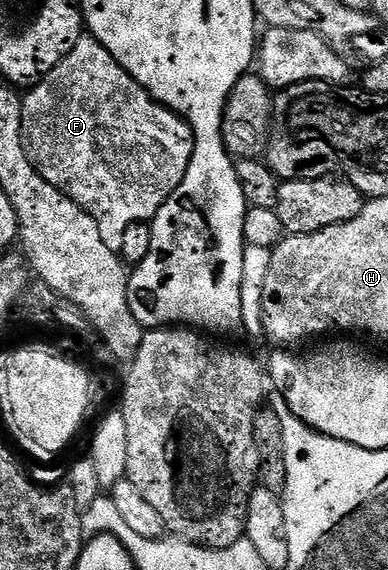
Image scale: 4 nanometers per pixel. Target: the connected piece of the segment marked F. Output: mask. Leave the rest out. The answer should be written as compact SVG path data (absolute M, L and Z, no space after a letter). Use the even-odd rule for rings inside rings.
M82 35L78 39L78 43L74 43L74 51L70 51L70 55L66 55L66 59L62 59L62 63L58 63L58 67L50 70L38 84L31 86L23 94L20 134L24 140L26 155L30 159L30 163L40 172L42 179L46 179L46 183L58 187L58 191L62 191L71 201L78 203L78 207L85 209L94 219L94 223L98 223L102 243L106 243L106 247L114 250L119 250L122 235L126 235L126 227L130 227L139 221L151 222L152 218L166 203L166 199L170 199L170 195L174 195L174 191L178 191L178 187L190 167L190 159L192 158L192 129L184 122L184 118L179 117L176 113L171 113L167 107L157 103L116 62L114 55L110 55L110 51L106 51L106 47L102 47L102 43L98 43L98 39L91 35Z

